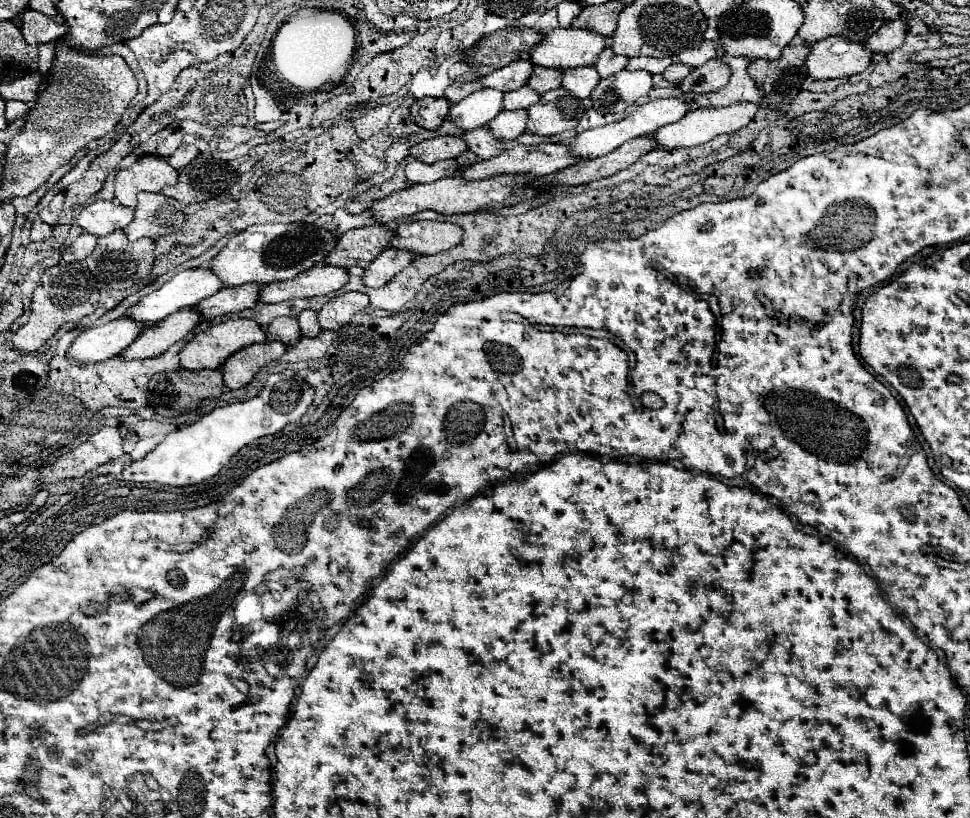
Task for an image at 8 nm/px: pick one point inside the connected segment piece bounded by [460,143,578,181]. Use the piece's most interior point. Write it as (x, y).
(546, 158)

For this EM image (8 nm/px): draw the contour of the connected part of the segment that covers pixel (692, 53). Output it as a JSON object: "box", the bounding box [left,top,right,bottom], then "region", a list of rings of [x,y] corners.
{"box":[678,41,716,67],"region":[[[702,41],[700,45],[692,47],[692,49],[684,49],[678,59],[690,67],[700,67],[706,61],[710,61],[712,57],[716,57],[716,47],[712,41]]]}

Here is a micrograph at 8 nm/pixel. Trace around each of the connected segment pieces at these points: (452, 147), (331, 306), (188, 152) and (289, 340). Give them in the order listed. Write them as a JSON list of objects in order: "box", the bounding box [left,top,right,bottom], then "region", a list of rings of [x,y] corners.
[{"box":[410,137,466,163],"region":[[[436,137],[410,147],[410,155],[424,163],[436,163],[442,159],[454,159],[466,151],[466,143],[460,137]]]},{"box":[318,293,368,331],"region":[[[342,293],[338,297],[332,297],[318,313],[320,327],[326,331],[336,331],[366,307],[368,297],[364,293]]]},{"box":[168,145,198,169],"region":[[[182,145],[178,147],[170,157],[168,157],[168,163],[178,169],[178,167],[186,167],[190,161],[194,161],[198,157],[198,149],[194,145]]]},{"box":[266,317,302,347],"region":[[[278,317],[266,327],[266,337],[268,341],[280,341],[286,347],[294,347],[300,341],[302,333],[294,317]]]}]

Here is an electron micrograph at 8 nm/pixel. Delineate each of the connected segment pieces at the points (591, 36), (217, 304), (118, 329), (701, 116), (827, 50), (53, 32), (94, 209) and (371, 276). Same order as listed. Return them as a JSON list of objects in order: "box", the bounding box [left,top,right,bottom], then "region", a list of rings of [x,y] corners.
[{"box":[530,29,606,69],"region":[[[554,29],[530,51],[530,63],[550,69],[594,65],[604,47],[606,39],[588,29]]]},{"box":[196,283,260,321],"region":[[[256,283],[240,285],[240,287],[222,287],[216,295],[196,305],[196,311],[202,321],[212,321],[228,313],[240,313],[242,309],[250,309],[256,305],[258,291],[260,287]]]},{"box":[68,317,142,363],"region":[[[120,317],[100,327],[82,331],[68,349],[68,359],[78,363],[102,363],[118,357],[138,335],[142,327],[132,319]]]},{"box":[652,103,758,151],"region":[[[734,103],[734,105],[722,107],[722,109],[716,109],[716,107],[696,109],[696,111],[686,113],[680,121],[660,127],[652,135],[652,139],[656,143],[656,149],[662,149],[662,151],[668,151],[668,149],[672,151],[672,149],[682,149],[682,147],[696,147],[696,145],[702,145],[702,143],[718,137],[718,135],[734,133],[734,131],[746,127],[754,119],[756,111],[758,111],[758,105],[754,105],[754,103]]]},{"box":[806,37,872,81],"region":[[[826,37],[810,45],[806,69],[814,81],[852,77],[870,65],[870,57],[872,53],[862,43],[852,43],[842,37]]]},{"box":[20,9,66,45],"region":[[[26,9],[22,13],[20,29],[22,29],[22,35],[24,35],[26,43],[30,43],[30,45],[58,41],[60,35],[64,35],[64,31],[66,31],[52,17],[40,15],[38,11],[32,11],[32,9]]]},{"box":[78,201,134,237],"region":[[[94,201],[78,215],[78,225],[96,237],[102,237],[116,229],[126,229],[132,219],[134,209],[114,201]]]},{"box":[362,249,412,287],"region":[[[384,249],[366,269],[362,275],[362,283],[366,287],[382,287],[388,283],[396,273],[400,273],[410,261],[412,261],[410,251],[398,251],[398,249]]]}]

